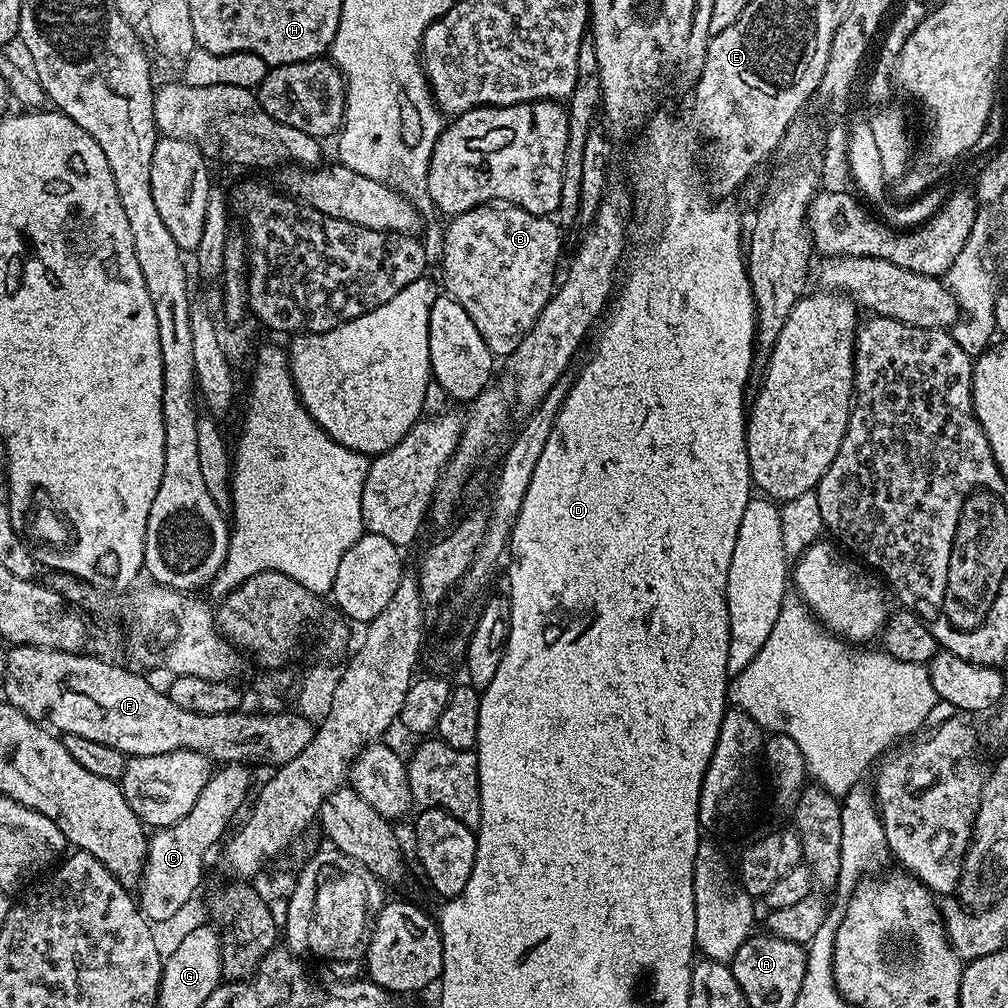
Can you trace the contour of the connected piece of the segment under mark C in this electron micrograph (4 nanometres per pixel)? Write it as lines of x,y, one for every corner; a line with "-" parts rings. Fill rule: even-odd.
225,763
217,767
206,782
198,802
194,802
194,810
190,810
186,818
174,822
168,828
151,833
148,859
144,861
144,870
138,885
138,903
144,917
153,925
159,926
163,920
174,919
199,890
200,879
204,876
204,859
207,858
208,851
225,839
224,827
227,826
228,819
240,807
245,807
253,791
252,772
248,768
251,767
247,763

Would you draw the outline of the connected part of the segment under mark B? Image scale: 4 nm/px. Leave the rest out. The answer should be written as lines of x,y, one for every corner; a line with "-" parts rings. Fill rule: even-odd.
489,202
479,204
477,208
466,210
462,214
451,217
447,221
448,229
444,232
444,284
442,280
442,288
447,295
456,300
462,306
462,310
466,310
466,314
470,314
470,319
474,321
474,326
478,326
478,334
482,334
482,338
486,342
486,346
490,346
493,357
506,358
518,346
518,342
522,342
522,338
534,326
534,322
538,318
538,314
542,314
542,310
546,306
546,302
551,300
554,291
554,285
558,280
558,272
556,276
556,263
560,260
560,231
561,225
555,219
546,216
535,216
521,208
515,208
513,204

